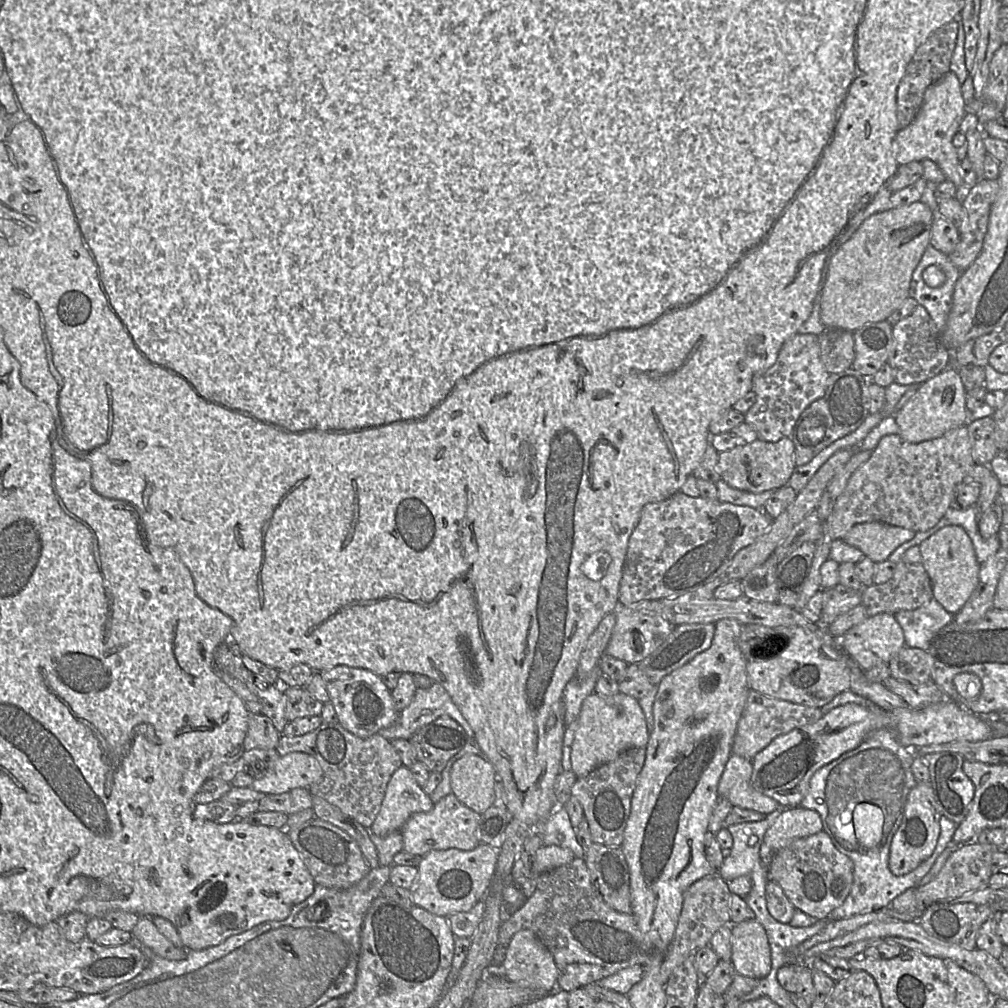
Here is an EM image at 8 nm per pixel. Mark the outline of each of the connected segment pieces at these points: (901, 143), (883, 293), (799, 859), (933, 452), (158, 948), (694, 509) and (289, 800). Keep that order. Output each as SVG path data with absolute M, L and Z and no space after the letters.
M948 71L942 78L930 85L915 119L896 134L896 161L898 165L912 161L930 159L944 172L960 192L965 192L964 182L959 172L960 159L953 145L953 137L966 114L966 104L962 95L962 84L955 73Z
M922 201L914 202L908 206L901 206L898 208L891 208L886 211L878 212L867 218L846 243L836 250L831 250L831 253L828 256L823 268L824 278L820 306L820 317L826 329L835 328L855 332L868 323L876 323L887 320L894 311L902 306L904 301L909 297L913 272L921 260L927 246L930 244L932 224L936 216L937 214Z
M823 830L794 839L778 851L769 865L768 879L782 888L795 909L817 920L824 920L848 897L853 884L853 870L853 861L835 847Z
M966 425L920 443L908 443L898 434L886 435L837 498L828 517L829 535L832 540L842 540L852 527L867 522L882 522L914 532L927 531L944 516L956 488L974 465Z
M140 916L131 934L165 959L182 960L187 956L188 950L183 946L175 946L158 930L150 917Z
M681 491L663 501L646 504L628 541L619 586L619 606L679 596L711 582L727 569L739 550L765 533L771 522L772 519L763 510L721 502L718 499L690 497Z
M294 788L281 794L266 794L259 801L260 811L279 811L287 815L312 807L312 795L307 788Z

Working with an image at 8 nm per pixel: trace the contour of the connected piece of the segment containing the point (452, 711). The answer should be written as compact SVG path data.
M433 682L433 684L428 688L417 688L412 701L406 708L399 711L395 722L391 726L380 729L378 731L378 733L381 736L383 736L389 741L394 739L399 739L399 738L410 739L410 737L419 728L431 723L432 721L442 716L449 716L453 718L456 722L458 722L461 725L461 727L464 729L467 735L467 740L464 747L448 760L446 766L442 770L441 772L442 779L440 783L437 785L434 791L429 795L433 804L437 803L441 798L451 793L450 771L455 761L463 757L465 754L476 754L476 755L483 756L482 751L477 745L477 742L474 737L474 732L470 724L464 718L457 705L452 701L450 695L445 690L445 688L438 682Z

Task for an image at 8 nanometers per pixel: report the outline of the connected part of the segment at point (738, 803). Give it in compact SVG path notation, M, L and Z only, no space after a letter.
M732 753L718 783L719 797L726 798L734 807L765 815L783 808L777 801L753 788L752 769L752 760Z

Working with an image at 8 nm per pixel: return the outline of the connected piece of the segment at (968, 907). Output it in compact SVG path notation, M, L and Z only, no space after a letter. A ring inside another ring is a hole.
M974 903L933 904L923 912L920 924L941 941L974 950L980 927L998 914L986 905Z

